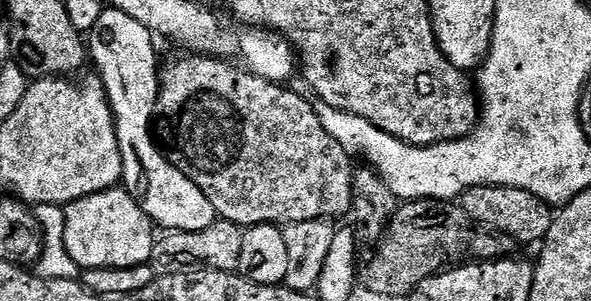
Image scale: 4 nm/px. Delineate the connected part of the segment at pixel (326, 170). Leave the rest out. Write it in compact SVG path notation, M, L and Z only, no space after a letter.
M190 56L165 64L161 70L158 143L169 162L206 195L219 218L247 229L263 223L332 221L335 215L347 216L351 212L353 160L322 129L322 121L318 121L318 113L314 113L307 98L304 100L298 92L287 91L287 86L272 83L247 69L239 71L223 58Z

